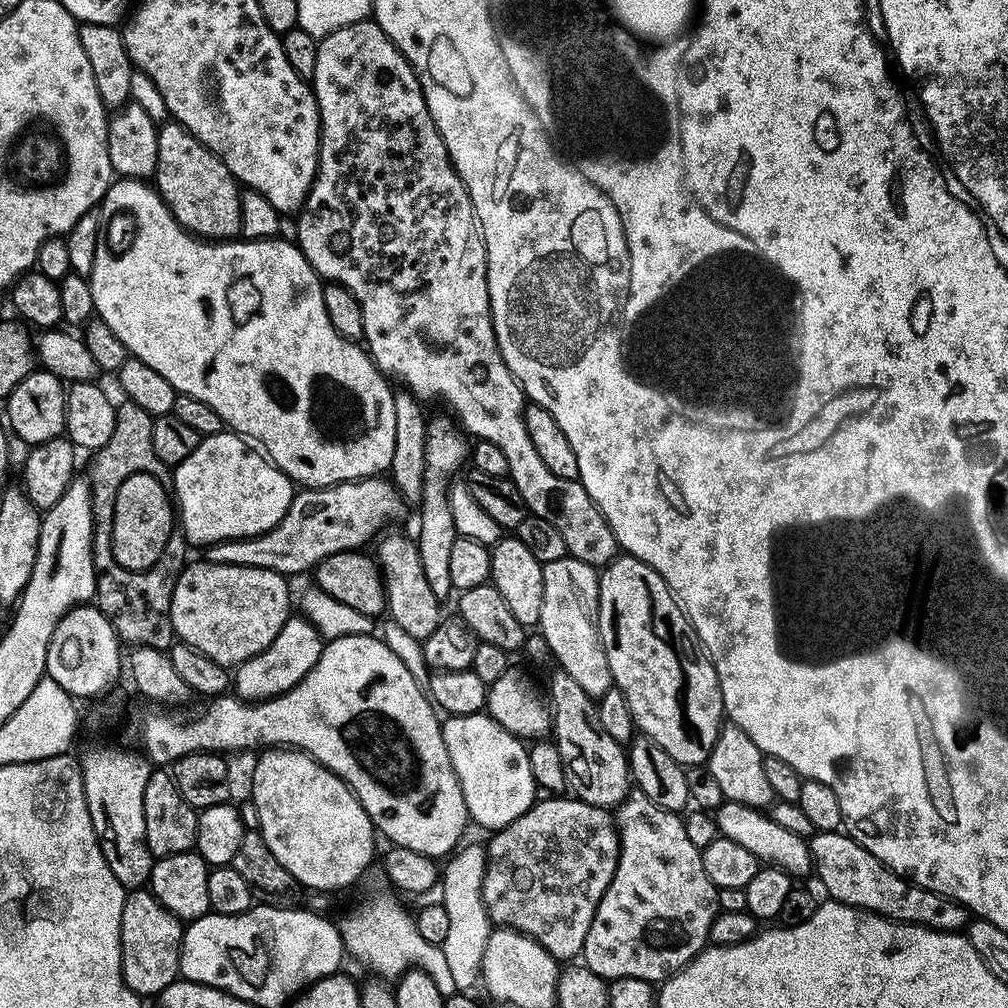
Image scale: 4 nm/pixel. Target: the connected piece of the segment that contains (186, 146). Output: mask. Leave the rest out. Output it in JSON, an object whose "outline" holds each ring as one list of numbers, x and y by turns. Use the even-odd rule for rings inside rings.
{"outline":[[175,122,161,123,158,128,154,187,173,218,201,240,219,242,235,240,241,235,241,185,205,144]]}

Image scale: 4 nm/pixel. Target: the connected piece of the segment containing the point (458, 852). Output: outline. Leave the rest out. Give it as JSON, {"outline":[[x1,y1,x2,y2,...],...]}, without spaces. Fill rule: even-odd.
{"outline":[[468,844,457,847,447,857,442,868,442,883,438,892,441,892,442,903,450,918,450,927,442,945,444,951,444,968,448,976,457,984,457,989,472,990,481,979,482,958,486,950,488,935,494,931,494,925,488,919,488,911,484,905,484,899,480,893,482,878,484,877,484,861,486,859,486,848,481,844]]}

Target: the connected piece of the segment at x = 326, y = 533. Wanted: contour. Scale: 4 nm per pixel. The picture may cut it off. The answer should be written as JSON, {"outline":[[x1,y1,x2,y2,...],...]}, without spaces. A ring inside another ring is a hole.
{"outline":[[380,474,367,476,365,480,348,480,331,488,304,488,293,495,290,510,269,532,207,545,206,560,209,564,274,570,285,578,293,578,299,572,311,573,322,558,364,546,372,535,375,537,381,531,383,524,399,518,400,506,400,492,391,479]]}

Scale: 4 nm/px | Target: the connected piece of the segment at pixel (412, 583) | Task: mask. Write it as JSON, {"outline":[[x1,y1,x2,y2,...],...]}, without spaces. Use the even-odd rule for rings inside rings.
{"outline":[[392,532,389,536,379,537,380,545,374,551,375,559,380,565,380,575,384,577,384,593,388,599,386,605,387,615,402,626,410,637,423,641,438,630,442,619,442,602,430,590,430,585,426,582,426,574,422,574,422,558,416,549,415,539,399,536]]}

